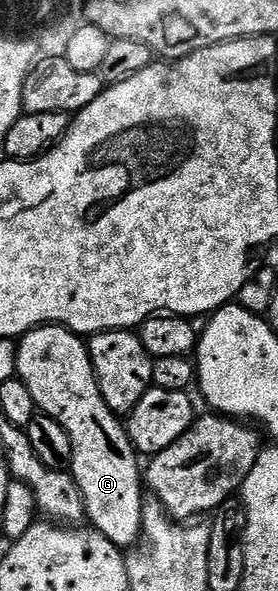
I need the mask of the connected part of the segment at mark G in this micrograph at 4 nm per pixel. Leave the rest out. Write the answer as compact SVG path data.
M40 326L22 335L17 348L17 377L27 386L37 409L45 417L56 420L56 424L64 428L72 444L68 473L80 488L89 525L103 534L113 546L133 547L142 534L144 470L141 465L138 467L140 455L130 443L130 435L126 433L125 425L120 421L119 415L108 408L100 392L100 384L90 359L87 343L74 331L67 330L64 326Z

